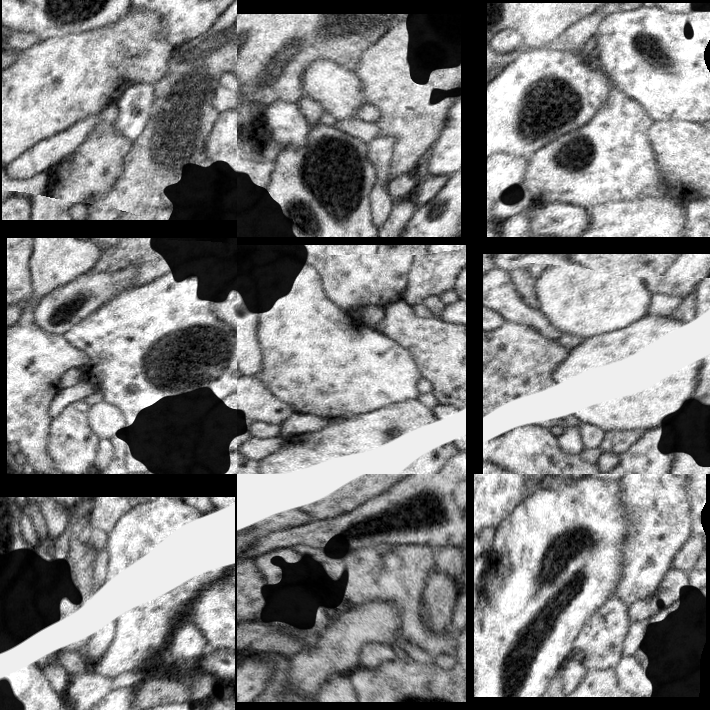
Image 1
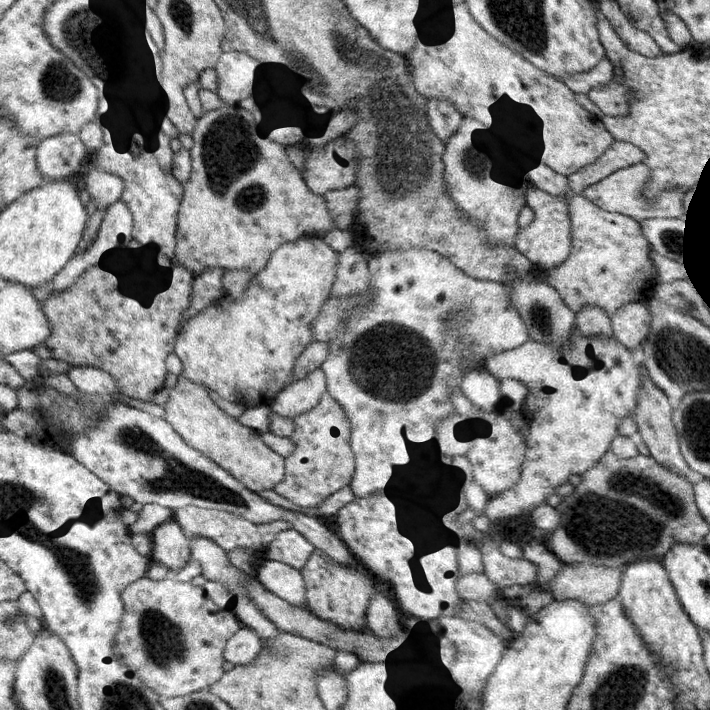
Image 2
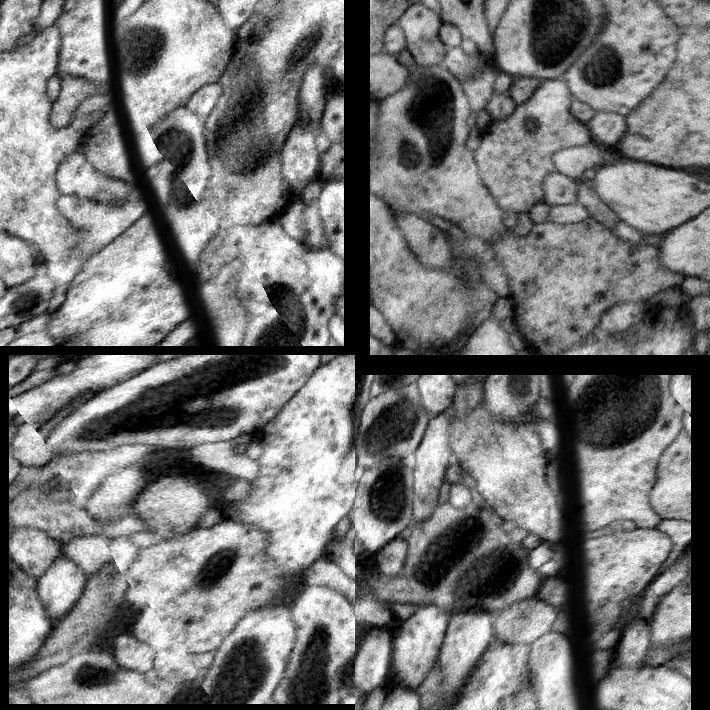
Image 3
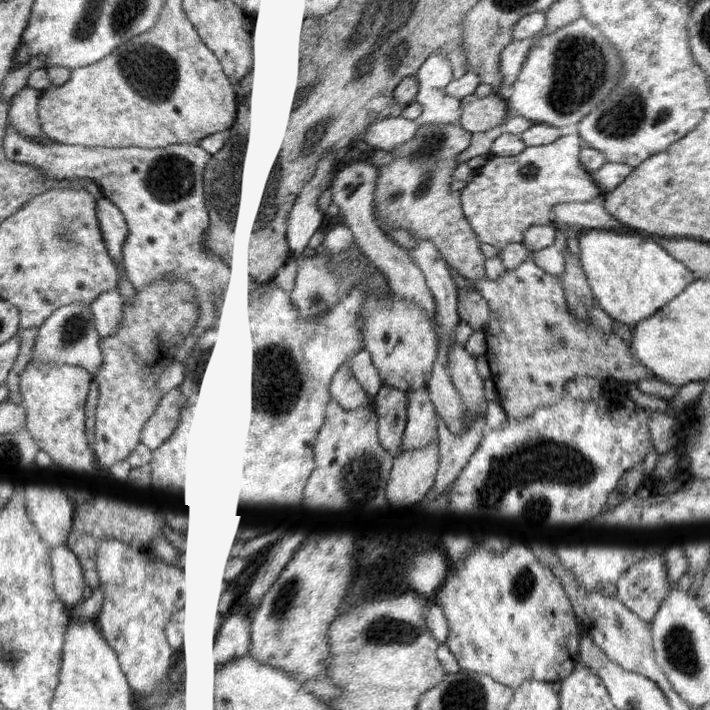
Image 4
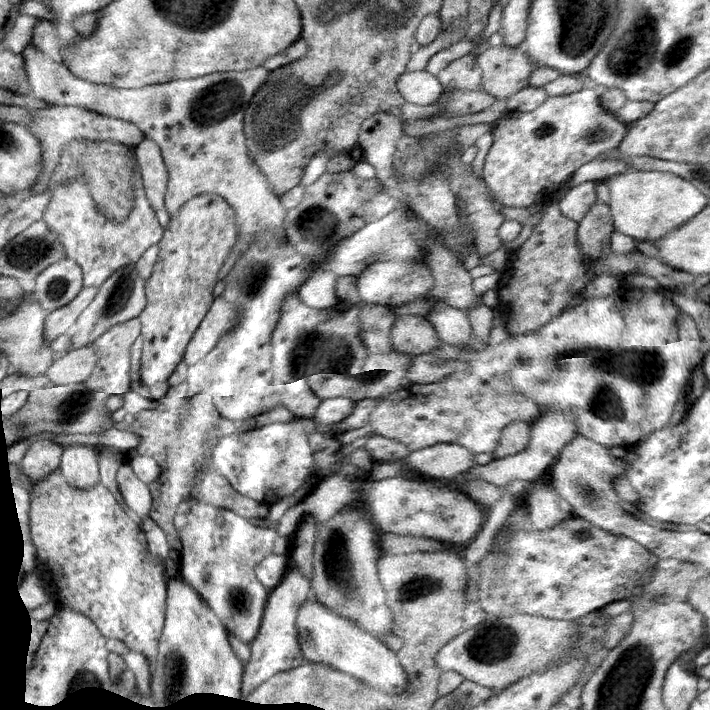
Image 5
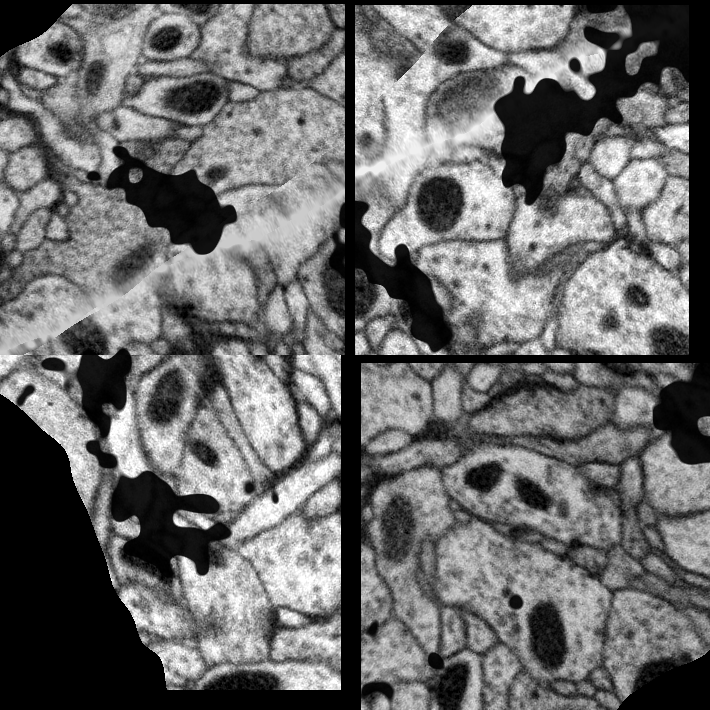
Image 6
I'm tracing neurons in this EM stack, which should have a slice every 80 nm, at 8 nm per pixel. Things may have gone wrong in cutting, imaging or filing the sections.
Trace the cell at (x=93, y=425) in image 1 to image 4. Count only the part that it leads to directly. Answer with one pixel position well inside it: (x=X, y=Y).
(x=160, y=428)

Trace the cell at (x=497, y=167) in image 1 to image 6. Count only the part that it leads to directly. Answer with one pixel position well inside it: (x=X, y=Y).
(x=617, y=307)

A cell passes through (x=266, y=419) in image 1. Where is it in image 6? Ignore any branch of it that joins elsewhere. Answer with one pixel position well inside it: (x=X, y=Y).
(x=465, y=202)

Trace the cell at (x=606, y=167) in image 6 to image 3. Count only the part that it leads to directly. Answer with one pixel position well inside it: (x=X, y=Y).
(x=382, y=75)

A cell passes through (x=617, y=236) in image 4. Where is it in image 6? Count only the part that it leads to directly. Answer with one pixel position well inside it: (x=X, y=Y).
(x=682, y=477)

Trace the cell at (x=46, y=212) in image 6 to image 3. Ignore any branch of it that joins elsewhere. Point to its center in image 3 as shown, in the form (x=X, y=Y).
(x=528, y=620)

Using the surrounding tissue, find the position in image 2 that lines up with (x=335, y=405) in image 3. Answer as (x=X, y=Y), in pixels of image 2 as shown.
(x=40, y=489)

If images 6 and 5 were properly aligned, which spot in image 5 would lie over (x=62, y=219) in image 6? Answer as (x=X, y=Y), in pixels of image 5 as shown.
(x=135, y=459)

